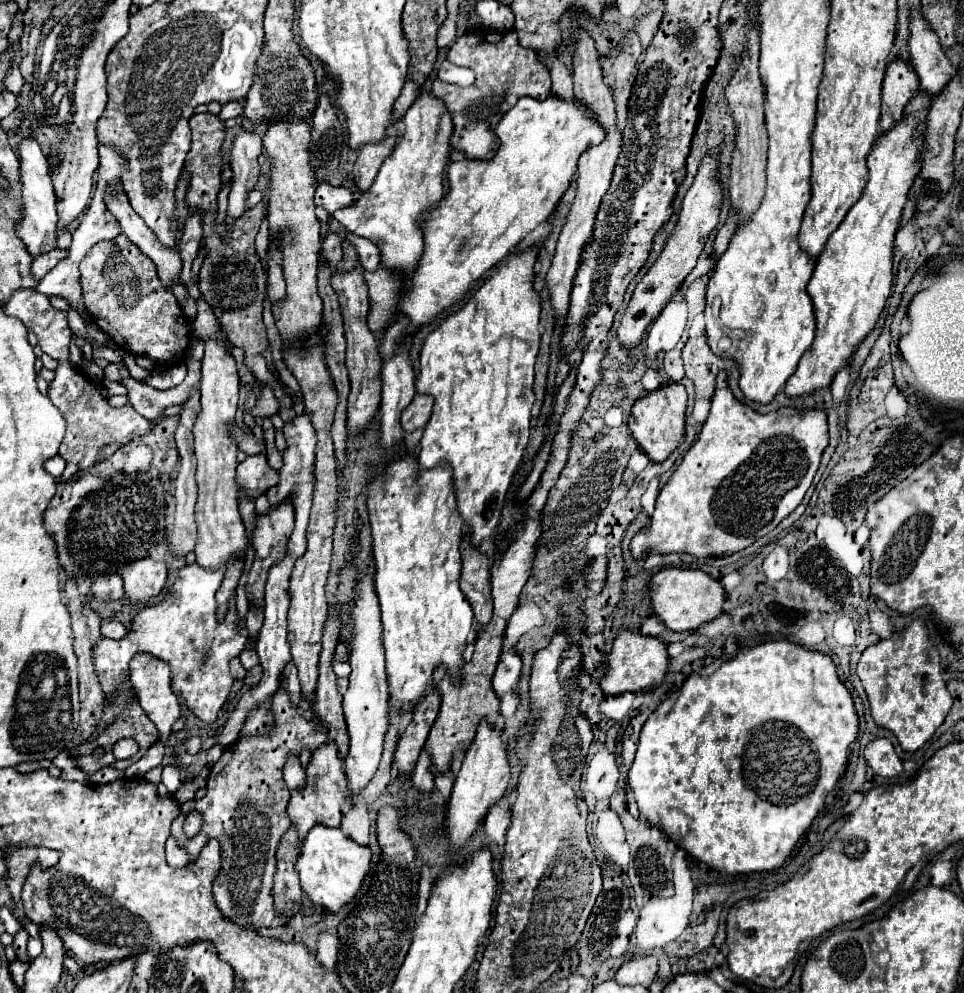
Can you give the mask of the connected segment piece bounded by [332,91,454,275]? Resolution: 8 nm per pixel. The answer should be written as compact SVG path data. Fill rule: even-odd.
M420 91L414 105L404 115L404 133L396 143L392 155L382 163L372 187L358 197L348 209L332 213L332 219L338 219L350 233L366 237L380 245L382 263L388 269L414 271L424 249L424 235L416 225L420 213L428 211L434 203L444 197L442 173L450 165L450 137L452 137L452 119L450 113L436 95Z

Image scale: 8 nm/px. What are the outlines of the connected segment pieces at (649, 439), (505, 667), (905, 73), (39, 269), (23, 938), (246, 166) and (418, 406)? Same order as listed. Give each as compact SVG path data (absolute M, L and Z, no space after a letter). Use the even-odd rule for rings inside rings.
M680 383L666 385L654 393L648 393L646 397L638 399L632 407L632 417L628 417L628 427L632 429L632 435L642 449L654 463L662 463L668 459L672 451L678 449L678 445L684 441L684 425L686 425L686 405L688 395L686 389Z
M514 647L504 649L494 673L494 691L498 693L498 697L502 697L506 691L516 689L516 683L520 679L520 669L522 669L522 659L518 651Z
M894 57L894 61L886 69L882 89L882 117L880 117L882 131L888 131L890 127L896 125L896 121L902 119L904 109L912 99L912 95L918 91L918 87L920 81L914 67L908 61Z
M54 249L54 251L50 251L50 253L44 253L44 255L36 257L36 259L32 261L32 275L34 275L36 279L42 279L48 271L52 271L52 267L56 267L56 263L58 263L60 259L64 259L64 255L68 255L66 249Z
M24 929L18 935L14 935L14 951L20 955L22 961L30 961L30 957L26 955L26 941L28 941L28 933Z
M242 131L234 139L232 147L232 187L230 187L230 197L228 197L228 217L226 225L232 229L234 221L248 211L246 199L248 193L254 189L260 177L260 165L258 165L258 155L262 151L262 139L250 131Z
M416 393L412 403L404 409L402 413L402 429L406 433L412 433L418 427L424 427L430 421L430 413L432 413L432 397L430 395L420 395Z

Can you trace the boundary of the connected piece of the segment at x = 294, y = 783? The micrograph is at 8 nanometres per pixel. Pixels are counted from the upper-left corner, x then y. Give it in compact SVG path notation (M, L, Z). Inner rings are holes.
M296 753L288 755L288 759L286 759L286 765L284 765L284 781L286 781L286 785L288 785L290 791L298 791L306 783L306 771L300 765L300 757Z

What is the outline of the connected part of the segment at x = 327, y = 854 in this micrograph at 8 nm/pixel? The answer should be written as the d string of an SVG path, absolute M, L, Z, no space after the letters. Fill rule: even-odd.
M316 825L308 831L294 867L300 877L300 885L304 893L310 897L310 901L336 913L358 893L370 867L370 857L372 853L368 847L354 843L340 829L328 829L324 825Z

